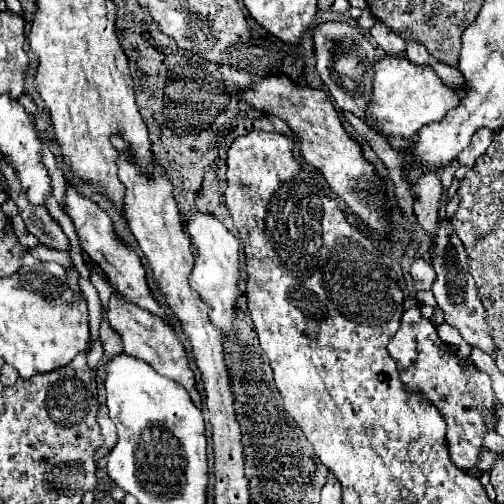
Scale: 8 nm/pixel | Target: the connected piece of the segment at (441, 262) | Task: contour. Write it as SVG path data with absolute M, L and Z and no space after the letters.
M442 222L438 226L438 232L436 232L436 238L434 238L434 244L430 246L428 250L428 258L430 258L430 264L432 268L436 270L436 280L432 284L432 294L438 302L438 306L442 308L444 312L444 320L454 326L460 336L470 344L470 346L478 346L480 350L488 352L488 354L494 354L496 352L496 346L492 344L492 338L486 330L486 314L484 314L484 306L478 298L478 292L476 292L476 284L474 284L474 278L470 274L470 268L468 268L468 256L466 256L466 250L460 242L460 238L456 236L456 232L452 230L450 222Z

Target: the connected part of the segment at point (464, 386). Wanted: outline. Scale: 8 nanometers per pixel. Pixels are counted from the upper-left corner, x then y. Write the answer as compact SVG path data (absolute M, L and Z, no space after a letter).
M418 304L404 312L400 330L388 344L388 352L398 364L404 388L408 392L422 394L446 418L446 440L452 462L462 470L474 468L478 452L484 446L484 434L494 428L492 406L496 396L492 392L490 378L484 372L468 372L460 366L460 358L454 350L438 338L436 326L420 316Z

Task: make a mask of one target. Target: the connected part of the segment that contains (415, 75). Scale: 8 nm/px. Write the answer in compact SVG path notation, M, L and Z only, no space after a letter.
M386 56L382 60L378 60L374 64L374 82L372 82L372 98L366 106L366 120L374 122L376 118L380 118L380 124L376 124L376 132L384 138L412 138L424 124L430 122L440 122L448 110L452 110L454 106L458 106L458 94L442 84L442 80L438 80L438 76L434 74L434 70L430 66L418 66L412 64L406 58L394 58L394 56Z

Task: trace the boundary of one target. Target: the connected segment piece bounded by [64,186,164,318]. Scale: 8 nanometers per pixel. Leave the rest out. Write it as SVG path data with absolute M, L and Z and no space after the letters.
M70 186L66 190L64 208L66 208L66 214L72 218L76 230L78 230L82 250L86 250L90 254L90 258L104 270L110 286L114 290L118 290L122 296L126 296L128 300L132 300L134 304L138 304L138 306L146 308L148 312L154 312L154 314L164 318L164 312L160 310L160 306L156 304L156 300L152 298L152 294L146 286L146 270L144 270L140 258L128 246L118 242L118 238L114 234L114 228L112 228L112 220L108 218L108 214L104 210L100 210L98 204L94 204L92 200L86 200L86 198L78 196L76 190L70 188Z

